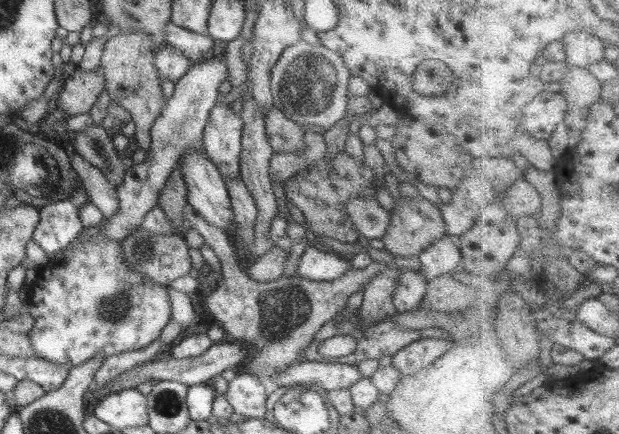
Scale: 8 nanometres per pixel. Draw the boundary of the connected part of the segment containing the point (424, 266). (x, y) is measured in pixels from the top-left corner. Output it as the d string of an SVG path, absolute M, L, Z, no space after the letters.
M449 233L431 246L427 246L419 256L421 267L419 272L428 280L441 276L446 272L454 273L461 269L462 256L459 248L451 242Z

